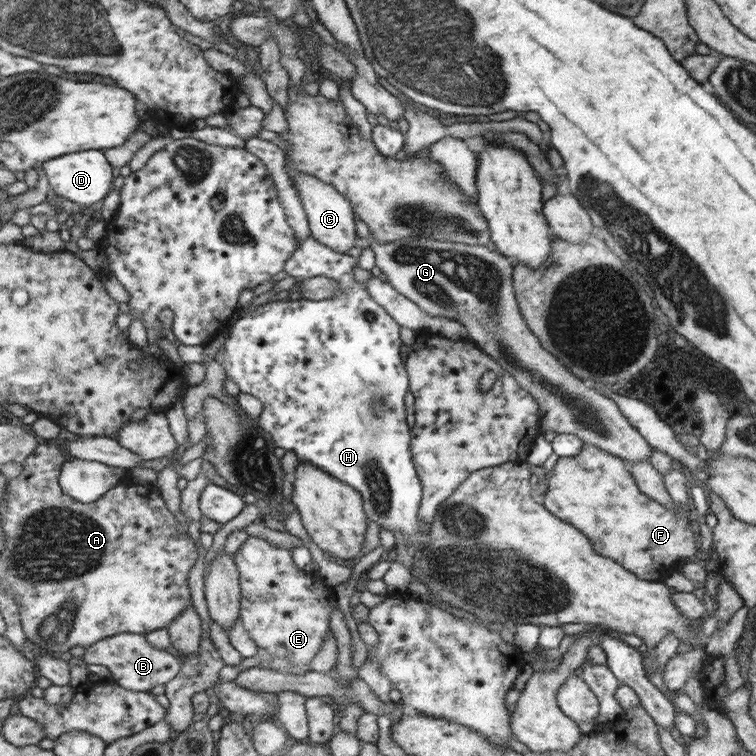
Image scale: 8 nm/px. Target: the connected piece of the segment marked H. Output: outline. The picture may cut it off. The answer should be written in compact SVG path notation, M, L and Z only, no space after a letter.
M313 236L307 237L289 260L285 262L285 274L293 276L296 280L308 279L313 276L326 276L337 282L337 287L341 292L333 298L327 300L286 300L285 302L266 303L257 306L255 310L246 312L243 316L235 319L225 331L224 355L221 366L225 371L225 376L231 379L240 392L254 396L262 404L256 425L271 436L273 444L283 450L291 450L296 458L302 462L308 462L323 472L329 473L333 478L340 480L343 484L348 484L356 489L364 497L365 515L373 520L379 527L386 528L389 531L399 530L403 533L405 546L407 549L421 548L428 542L428 529L425 523L421 522L417 516L419 510L419 499L421 498L421 485L417 478L413 464L411 464L411 454L409 454L409 430L405 422L405 408L403 408L403 396L407 392L408 374L405 374L406 368L401 364L399 358L399 326L393 322L393 316L372 300L372 296L363 290L355 280L353 280L353 268L355 268L355 259L347 256L345 253L337 253L327 246L315 241Z

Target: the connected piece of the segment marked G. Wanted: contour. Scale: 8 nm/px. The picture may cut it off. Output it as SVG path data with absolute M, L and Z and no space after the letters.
M417 236L400 239L393 243L370 242L371 251L375 255L375 266L385 275L389 285L401 296L411 300L419 310L434 317L448 317L460 322L467 331L468 338L479 349L486 353L497 364L508 372L535 400L540 404L542 412L541 434L555 432L555 434L571 433L587 443L622 461L636 463L649 461L650 450L648 441L637 434L638 429L627 424L627 417L617 408L615 401L601 393L593 392L591 387L585 388L579 377L547 352L537 340L536 335L523 319L519 306L516 304L515 290L512 288L512 270L514 264L508 258L497 254L489 246L459 244L455 242L435 241Z

